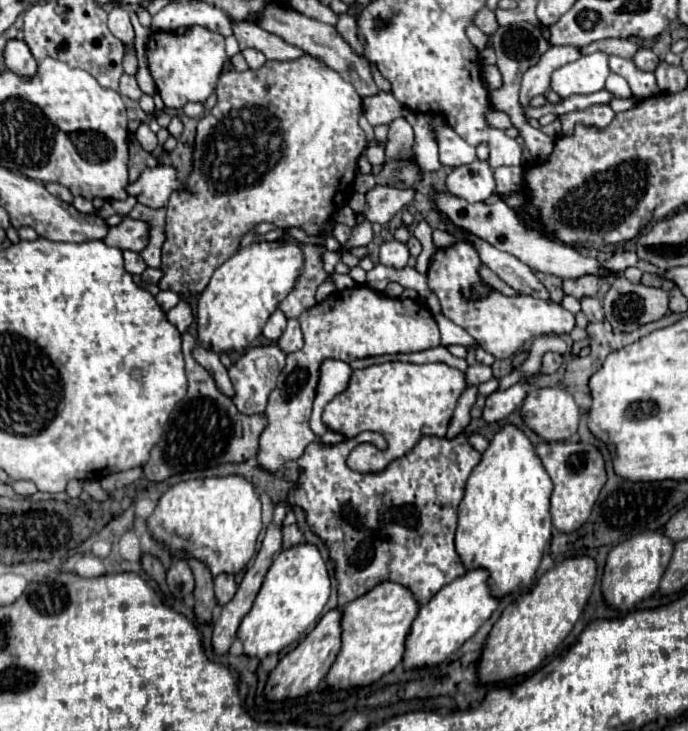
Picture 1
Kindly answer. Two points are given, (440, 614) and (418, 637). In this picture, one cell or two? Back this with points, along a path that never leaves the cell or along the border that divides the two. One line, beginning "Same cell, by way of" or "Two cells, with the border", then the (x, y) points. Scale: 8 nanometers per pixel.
Same cell, by way of (420, 639)

